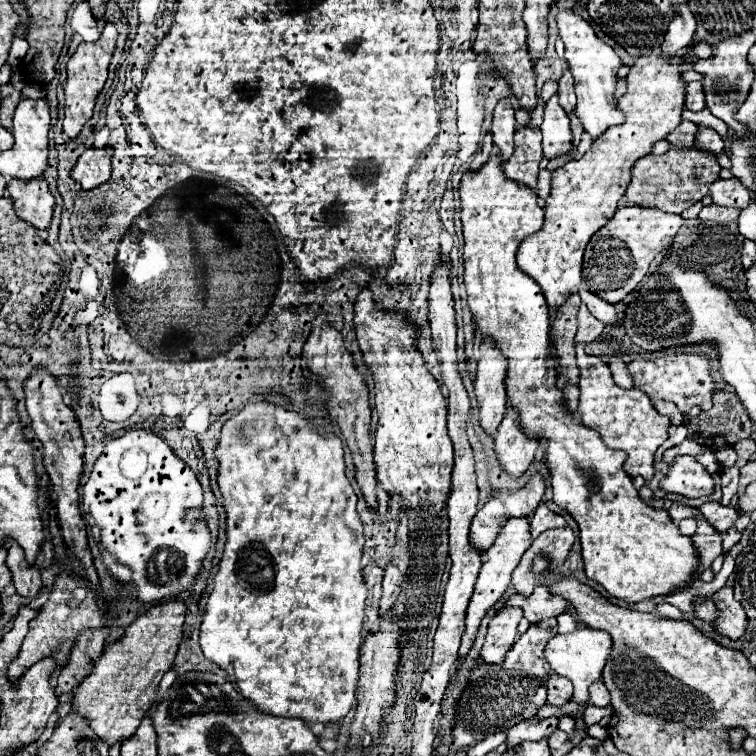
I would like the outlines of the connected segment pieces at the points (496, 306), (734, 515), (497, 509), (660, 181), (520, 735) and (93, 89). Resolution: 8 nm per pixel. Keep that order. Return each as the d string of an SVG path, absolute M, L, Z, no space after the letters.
M490 156L480 170L466 170L460 182L462 202L462 232L464 232L464 284L468 294L468 306L474 314L474 324L482 336L496 340L498 348L508 360L506 392L508 404L516 406L520 426L530 438L546 438L546 464L552 476L554 502L572 514L580 528L582 558L586 576L604 586L604 590L624 602L642 602L650 598L664 598L678 590L688 590L694 582L694 574L700 568L700 556L692 542L692 536L680 534L666 508L652 508L640 496L632 484L632 478L624 472L624 452L604 446L600 434L578 424L562 408L562 392L556 386L556 362L552 360L552 336L546 298L540 286L516 266L516 250L524 238L536 234L544 222L544 210L538 204L534 188L522 186L502 172L502 158Z
M706 502L700 506L700 512L704 514L704 518L718 530L718 532L726 532L728 528L732 528L736 524L736 520L740 518L740 510L734 506L724 506L720 502Z
M540 472L518 490L498 490L494 496L476 512L470 526L472 544L484 552L500 532L500 524L508 516L530 516L544 496L544 478Z
M672 146L662 156L644 156L634 164L632 178L624 196L636 206L652 206L664 212L682 214L686 208L690 208L708 194L708 184L718 178L718 172L720 166L714 154L700 152L696 148Z
M532 718L532 720L524 720L516 726L512 726L508 730L508 746L518 746L524 740L540 740L540 738L548 738L554 730L558 728L558 718Z
M108 22L102 30L102 36L96 42L82 42L68 60L68 78L66 78L66 86L64 86L64 94L66 94L64 112L66 114L64 114L62 126L64 126L64 132L70 138L76 138L78 132L82 130L82 126L92 116L94 100L100 94L100 90L106 82L106 76L108 76L108 64L110 64L110 58L112 58L112 52L114 52L116 36L118 36L116 34L116 24Z

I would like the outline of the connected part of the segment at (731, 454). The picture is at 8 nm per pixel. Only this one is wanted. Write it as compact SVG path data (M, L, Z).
M728 446L728 448L716 448L716 450L714 450L714 456L716 456L716 460L720 462L722 468L734 466L734 462L736 462L736 458L738 458L738 454L736 454L736 450L734 450L732 446Z

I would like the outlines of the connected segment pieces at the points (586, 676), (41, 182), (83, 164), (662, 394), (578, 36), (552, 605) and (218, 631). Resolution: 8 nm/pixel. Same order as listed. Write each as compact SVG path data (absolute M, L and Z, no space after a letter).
M576 628L570 634L556 634L552 640L548 640L546 648L544 648L544 656L550 664L550 668L558 674L568 678L574 684L574 694L572 700L576 704L588 704L588 688L592 682L596 682L600 678L600 672L606 664L606 658L610 656L610 634L604 630L594 630L594 628Z
M44 178L10 180L6 188L14 200L14 210L22 220L32 224L34 228L50 226L54 196L50 194Z
M88 148L72 168L70 176L82 184L84 190L96 188L104 184L110 178L110 158L112 158L112 148Z
M664 354L654 360L638 358L628 362L626 368L634 380L634 386L646 392L652 402L670 400L680 408L682 414L690 412L694 406L700 406L704 412L712 408L712 394L716 386L710 374L710 356L706 354Z
M570 8L558 10L556 24L560 30L560 38L564 40L564 46L566 46L564 56L568 60L568 66L570 66L570 72L572 72L574 84L576 84L576 96L578 96L576 116L580 118L584 130L592 138L598 138L608 126L624 122L624 114L614 106L616 104L614 86L616 86L618 68L622 66L622 62L620 62L618 54L614 52L614 48L608 46L604 40L600 40L596 36L596 32L592 30L592 26L582 16L572 12Z
M540 584L534 588L534 592L530 596L522 596L522 594L512 594L504 606L518 606L524 610L524 618L528 622L540 622L544 618L550 618L550 616L558 616L562 612L566 612L568 608L568 602L562 598L562 596L554 596L550 594L550 590Z
M256 402L260 414L254 416L254 434L248 434L248 444L236 444L234 434L224 434L216 446L218 460L218 486L224 496L226 508L226 546L220 560L220 572L214 578L214 590L208 598L206 614L200 624L200 648L208 660L218 664L228 672L234 688L248 698L258 710L280 717L308 718L312 722L336 722L348 714L354 704L354 690L360 672L360 642L362 642L362 622L364 622L364 602L368 586L360 568L362 548L364 548L364 524L358 516L356 502L358 496L346 478L344 450L340 438L334 432L316 430L314 422L300 412L286 410L284 406L272 402Z

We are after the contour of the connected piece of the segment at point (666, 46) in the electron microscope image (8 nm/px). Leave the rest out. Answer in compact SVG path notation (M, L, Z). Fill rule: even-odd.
M684 4L676 14L674 20L668 26L666 38L660 46L662 54L666 56L676 56L682 48L686 48L692 42L692 36L696 32L696 20L692 16L692 12L688 12L688 6Z

